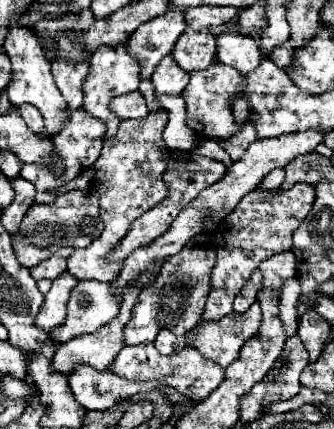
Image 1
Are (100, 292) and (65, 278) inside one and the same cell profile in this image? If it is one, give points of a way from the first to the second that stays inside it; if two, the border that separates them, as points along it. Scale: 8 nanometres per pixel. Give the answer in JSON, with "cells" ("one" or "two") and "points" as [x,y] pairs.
{"cells":"two","points":[[50,334],[52,329],[57,329],[66,321],[69,296],[77,285],[77,280]]}

